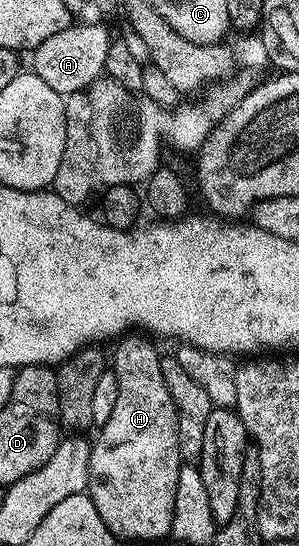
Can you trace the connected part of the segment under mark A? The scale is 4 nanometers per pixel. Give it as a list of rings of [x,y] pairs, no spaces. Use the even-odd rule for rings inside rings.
[[[71,24],[44,40],[32,52],[32,72],[63,96],[86,90],[105,73],[106,56],[113,42],[112,34],[100,24]]]

